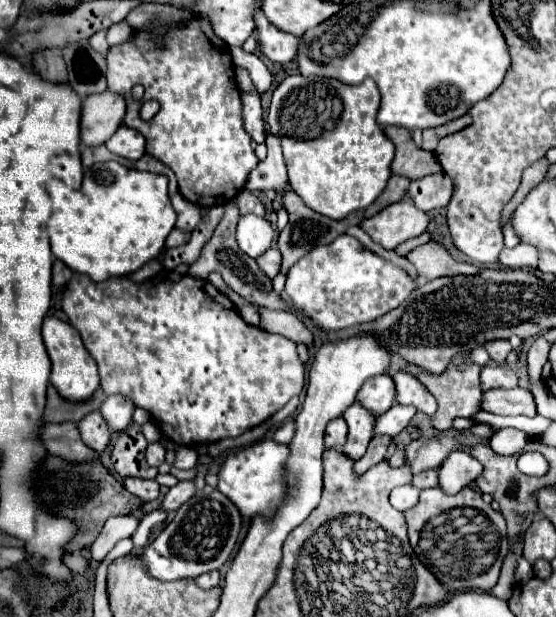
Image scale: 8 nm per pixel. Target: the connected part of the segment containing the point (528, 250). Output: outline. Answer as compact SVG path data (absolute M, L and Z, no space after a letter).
M519 243L513 249L503 249L499 255L499 263L507 269L527 269L537 267L537 249L527 243Z

